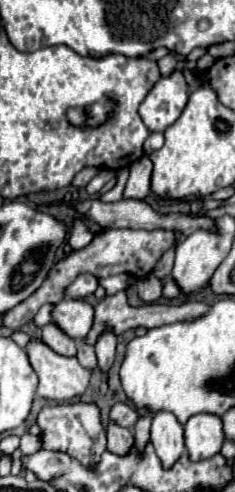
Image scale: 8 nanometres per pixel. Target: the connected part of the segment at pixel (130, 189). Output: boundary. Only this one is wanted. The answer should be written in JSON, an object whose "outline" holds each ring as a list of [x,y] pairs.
{"outline":[[[137,160],[131,164],[131,174],[123,190],[123,198],[131,200],[145,200],[149,196],[149,182],[151,182],[151,162]]]}

